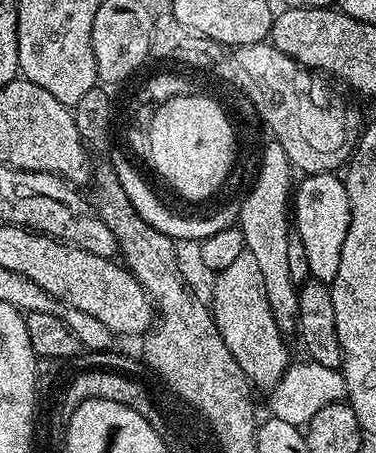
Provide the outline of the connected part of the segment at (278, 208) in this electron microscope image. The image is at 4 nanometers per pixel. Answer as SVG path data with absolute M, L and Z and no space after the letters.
M282 146L267 147L265 156L268 160L263 161L261 168L255 169L256 181L252 184L252 189L248 192L248 197L244 201L239 201L240 218L238 227L245 236L246 250L258 262L258 270L262 270L262 282L264 283L264 293L270 302L270 308L276 319L276 325L285 334L295 333L298 328L300 311L298 310L298 298L300 293L290 276L289 269L289 243L294 237L293 229L290 227L290 201L294 196L294 169L292 163L286 158L286 150Z

